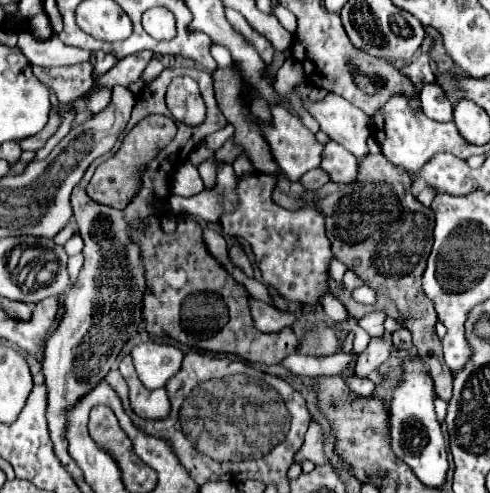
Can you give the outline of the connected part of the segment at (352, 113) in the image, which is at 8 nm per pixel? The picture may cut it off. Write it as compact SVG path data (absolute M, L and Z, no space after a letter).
M303 82L297 86L297 92L301 94L305 108L313 114L313 118L321 124L321 130L327 132L327 136L349 152L357 156L359 160L369 154L367 144L365 144L365 130L369 128L369 116L355 108L351 102L347 102L341 96L327 94L321 102L309 102L309 84Z

